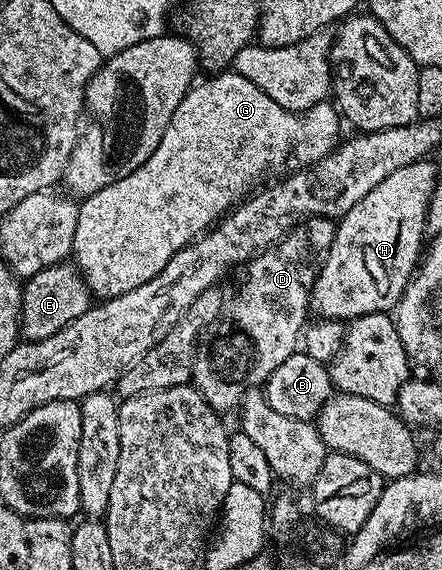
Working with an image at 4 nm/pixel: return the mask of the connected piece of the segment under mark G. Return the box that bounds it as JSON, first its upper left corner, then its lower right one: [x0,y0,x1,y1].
[71,72,342,299]

